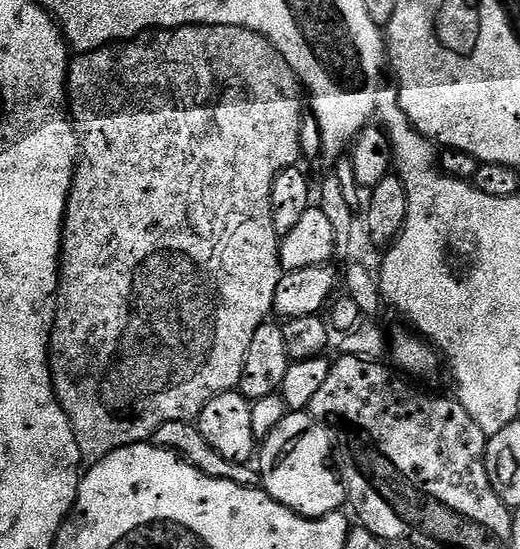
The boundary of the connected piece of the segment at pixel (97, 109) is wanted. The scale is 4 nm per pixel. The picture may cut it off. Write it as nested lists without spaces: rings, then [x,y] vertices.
[[[212,24],[148,30],[134,40],[121,40],[92,52],[80,52],[67,65],[67,95],[69,115],[77,125],[85,155],[75,169],[63,219],[59,293],[55,295],[49,363],[55,396],[73,426],[83,464],[90,466],[101,462],[101,458],[113,450],[150,441],[165,422],[194,421],[214,396],[238,389],[249,342],[257,326],[268,323],[275,307],[277,282],[281,275],[281,238],[273,230],[271,191],[281,170],[300,163],[299,130],[305,115],[305,96],[289,62],[281,58],[264,36],[248,28]]]

